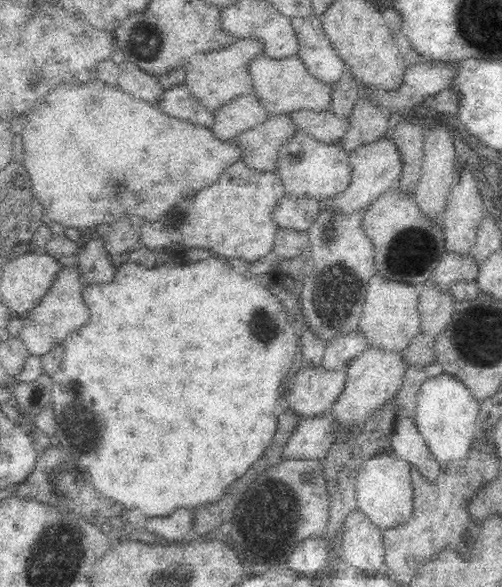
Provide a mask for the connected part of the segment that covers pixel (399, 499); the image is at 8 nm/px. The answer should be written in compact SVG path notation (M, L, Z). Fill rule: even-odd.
M372 455L357 467L353 483L357 509L381 530L400 523L404 525L411 515L413 493L410 467L410 464L395 455Z

